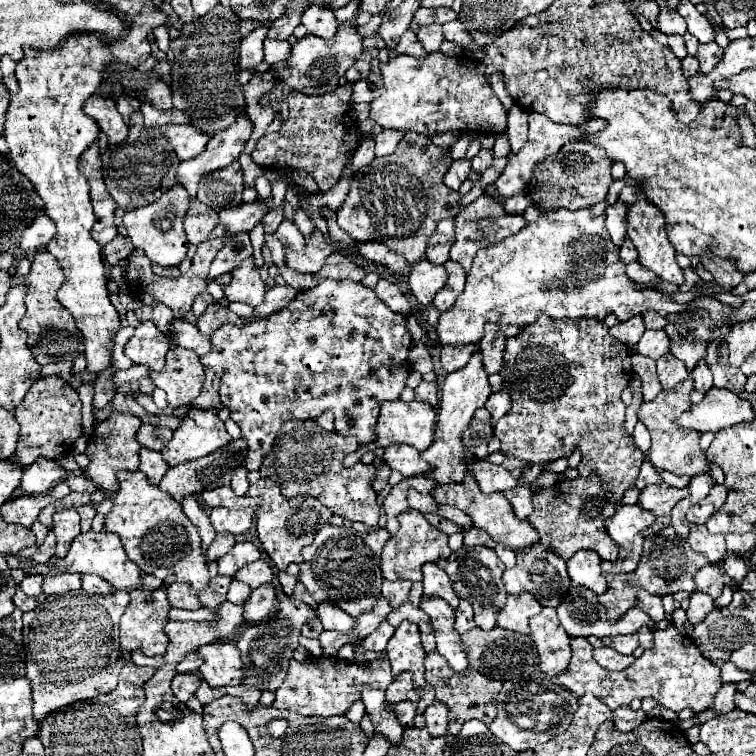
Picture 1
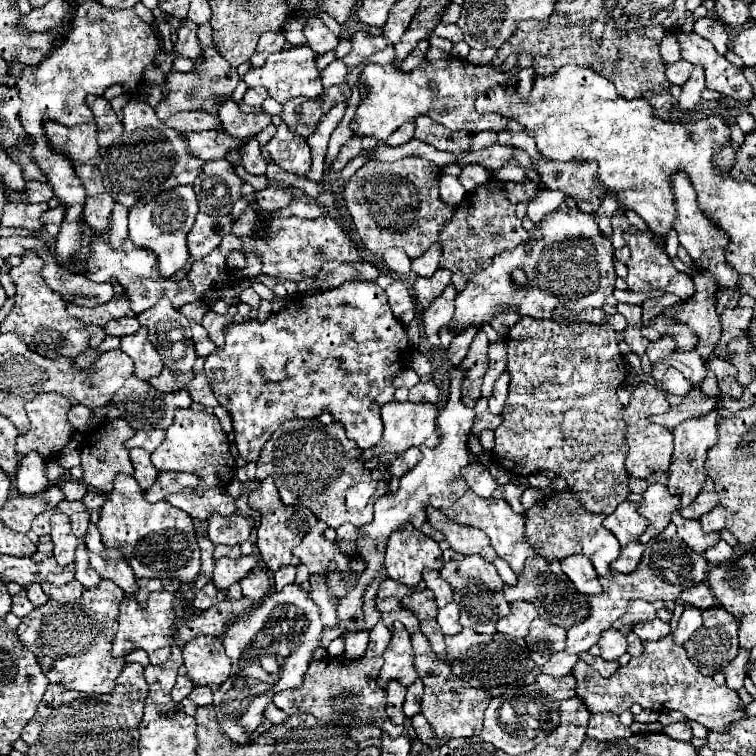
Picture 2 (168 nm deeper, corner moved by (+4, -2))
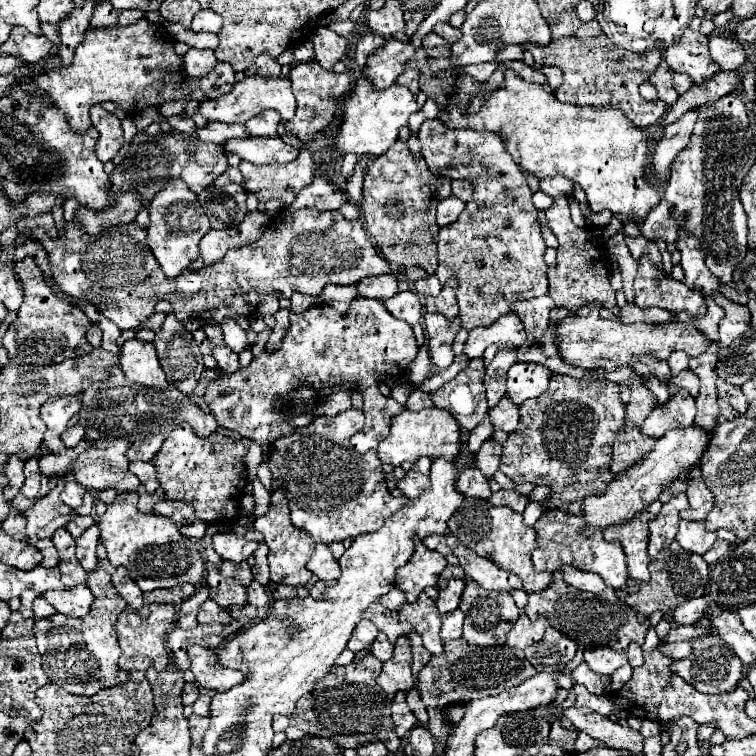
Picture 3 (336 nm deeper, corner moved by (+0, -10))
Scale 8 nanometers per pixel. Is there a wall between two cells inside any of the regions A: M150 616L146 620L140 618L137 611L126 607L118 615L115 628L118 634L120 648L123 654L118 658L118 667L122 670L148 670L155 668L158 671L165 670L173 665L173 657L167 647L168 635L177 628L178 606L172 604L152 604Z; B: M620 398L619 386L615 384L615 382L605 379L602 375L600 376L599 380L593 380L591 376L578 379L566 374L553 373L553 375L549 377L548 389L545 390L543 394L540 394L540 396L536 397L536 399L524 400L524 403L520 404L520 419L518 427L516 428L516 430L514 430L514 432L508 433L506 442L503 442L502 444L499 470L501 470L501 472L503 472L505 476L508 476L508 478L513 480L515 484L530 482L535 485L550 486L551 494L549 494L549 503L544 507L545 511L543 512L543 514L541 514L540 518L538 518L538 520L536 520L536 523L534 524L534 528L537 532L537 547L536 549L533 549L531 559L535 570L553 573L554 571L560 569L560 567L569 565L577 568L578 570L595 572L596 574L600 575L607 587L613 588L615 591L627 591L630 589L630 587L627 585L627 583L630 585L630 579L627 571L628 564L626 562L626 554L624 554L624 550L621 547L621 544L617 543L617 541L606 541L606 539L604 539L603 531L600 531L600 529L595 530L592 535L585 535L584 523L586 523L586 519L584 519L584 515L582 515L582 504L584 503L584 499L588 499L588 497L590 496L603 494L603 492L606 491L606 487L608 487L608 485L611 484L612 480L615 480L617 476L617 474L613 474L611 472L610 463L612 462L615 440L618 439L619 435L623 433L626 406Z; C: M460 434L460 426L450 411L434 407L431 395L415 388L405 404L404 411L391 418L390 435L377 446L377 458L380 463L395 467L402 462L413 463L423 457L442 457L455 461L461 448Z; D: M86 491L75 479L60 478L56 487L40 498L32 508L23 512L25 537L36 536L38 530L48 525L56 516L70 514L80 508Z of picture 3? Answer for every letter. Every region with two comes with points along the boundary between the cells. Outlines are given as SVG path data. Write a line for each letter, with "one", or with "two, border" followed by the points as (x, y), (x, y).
A: one
B: two, border (545, 510), (559, 507), (569, 513), (581, 514)
C: two, border (433, 407), (419, 410), (405, 409)
D: two, border (66, 479), (60, 492), (60, 498), (72, 511)

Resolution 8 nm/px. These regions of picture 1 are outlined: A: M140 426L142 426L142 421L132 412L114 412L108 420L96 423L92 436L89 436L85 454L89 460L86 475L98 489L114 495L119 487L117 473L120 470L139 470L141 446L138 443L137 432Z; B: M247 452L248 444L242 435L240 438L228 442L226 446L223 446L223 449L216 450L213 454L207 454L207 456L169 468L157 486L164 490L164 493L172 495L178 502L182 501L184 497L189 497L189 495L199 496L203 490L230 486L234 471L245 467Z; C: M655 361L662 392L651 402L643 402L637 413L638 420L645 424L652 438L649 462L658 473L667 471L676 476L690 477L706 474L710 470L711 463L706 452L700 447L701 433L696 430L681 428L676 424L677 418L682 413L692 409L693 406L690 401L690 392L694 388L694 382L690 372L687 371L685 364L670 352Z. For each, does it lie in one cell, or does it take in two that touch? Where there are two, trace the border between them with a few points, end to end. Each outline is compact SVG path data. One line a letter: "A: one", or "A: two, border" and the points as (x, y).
A: one
B: one
C: two, border (689, 377), (686, 377), (673, 389), (662, 391)

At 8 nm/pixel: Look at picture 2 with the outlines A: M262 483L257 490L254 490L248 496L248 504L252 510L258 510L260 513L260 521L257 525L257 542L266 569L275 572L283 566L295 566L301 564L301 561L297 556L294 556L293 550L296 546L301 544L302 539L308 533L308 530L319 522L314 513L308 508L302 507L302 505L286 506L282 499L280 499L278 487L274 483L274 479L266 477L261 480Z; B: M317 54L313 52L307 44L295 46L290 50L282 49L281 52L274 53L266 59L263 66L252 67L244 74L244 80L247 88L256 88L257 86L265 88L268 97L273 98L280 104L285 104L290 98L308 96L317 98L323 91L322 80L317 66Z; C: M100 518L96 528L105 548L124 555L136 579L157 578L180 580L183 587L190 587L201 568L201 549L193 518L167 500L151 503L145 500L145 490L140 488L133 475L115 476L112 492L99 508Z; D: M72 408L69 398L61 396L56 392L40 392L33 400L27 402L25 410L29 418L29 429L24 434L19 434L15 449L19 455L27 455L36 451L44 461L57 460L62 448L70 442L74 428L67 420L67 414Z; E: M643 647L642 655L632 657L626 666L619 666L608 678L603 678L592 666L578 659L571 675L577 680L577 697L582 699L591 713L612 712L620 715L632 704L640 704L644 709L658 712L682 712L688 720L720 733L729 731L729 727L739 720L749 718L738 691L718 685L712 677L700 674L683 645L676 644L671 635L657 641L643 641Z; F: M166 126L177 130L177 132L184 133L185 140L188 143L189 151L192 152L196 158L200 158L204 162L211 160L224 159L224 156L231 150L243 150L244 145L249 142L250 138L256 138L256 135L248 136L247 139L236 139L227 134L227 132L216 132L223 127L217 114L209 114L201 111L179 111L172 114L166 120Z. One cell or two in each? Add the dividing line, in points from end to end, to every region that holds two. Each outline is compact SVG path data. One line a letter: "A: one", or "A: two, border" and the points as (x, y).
A: one
B: one
C: one
D: one
E: one
F: two, border (215, 130), (204, 129), (189, 131), (184, 134)

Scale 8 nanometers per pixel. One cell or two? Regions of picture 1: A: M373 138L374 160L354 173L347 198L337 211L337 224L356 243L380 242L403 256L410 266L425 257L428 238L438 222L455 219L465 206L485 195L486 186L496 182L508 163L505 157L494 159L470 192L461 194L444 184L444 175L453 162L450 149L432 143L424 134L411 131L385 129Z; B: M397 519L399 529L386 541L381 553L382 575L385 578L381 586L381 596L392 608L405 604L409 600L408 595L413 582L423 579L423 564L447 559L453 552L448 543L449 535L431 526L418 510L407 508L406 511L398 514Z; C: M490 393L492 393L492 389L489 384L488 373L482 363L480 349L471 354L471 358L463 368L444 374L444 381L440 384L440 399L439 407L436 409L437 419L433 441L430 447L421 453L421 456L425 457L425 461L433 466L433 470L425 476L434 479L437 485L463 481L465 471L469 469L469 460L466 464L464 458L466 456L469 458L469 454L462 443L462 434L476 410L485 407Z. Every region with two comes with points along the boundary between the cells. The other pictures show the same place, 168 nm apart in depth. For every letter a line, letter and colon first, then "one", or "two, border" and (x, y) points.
A: two, border (405, 132), (391, 153), (375, 157)
B: two, border (385, 579), (392, 581), (407, 579), (412, 582)
C: one

